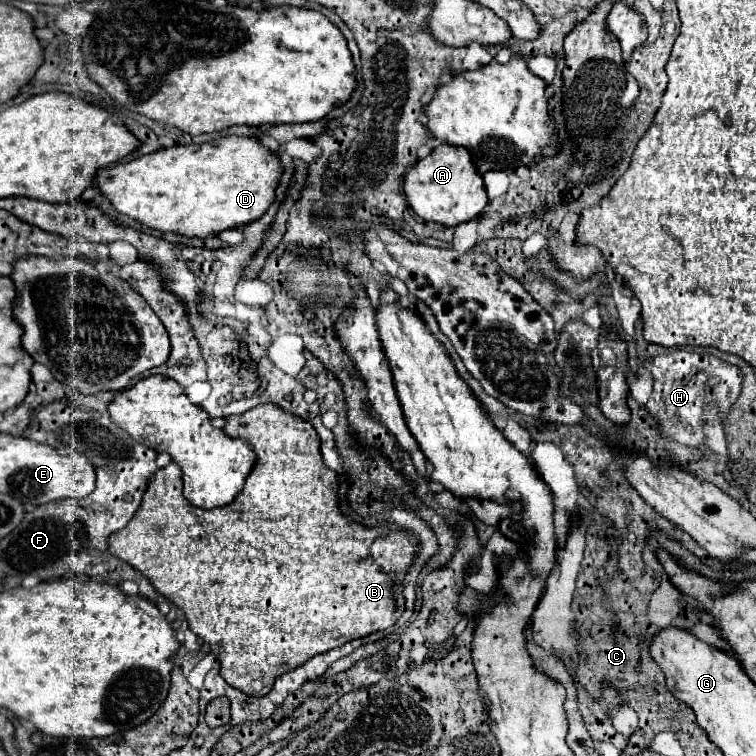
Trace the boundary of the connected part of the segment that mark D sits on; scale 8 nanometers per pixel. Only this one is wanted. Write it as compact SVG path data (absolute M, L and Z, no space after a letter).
M224 136L206 144L190 146L180 144L172 148L162 148L154 154L146 154L130 162L112 164L106 170L98 172L96 186L102 190L102 194L112 202L112 206L118 212L142 222L148 228L208 238L228 228L242 228L258 220L262 214L266 214L268 206L276 198L280 176L282 176L280 158L266 146L262 146L258 138Z

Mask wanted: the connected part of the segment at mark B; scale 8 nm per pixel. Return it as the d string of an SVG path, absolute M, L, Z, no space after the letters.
M262 404L262 406L256 406L240 416L230 416L226 426L224 426L224 432L228 436L234 436L234 438L236 436L246 438L258 456L256 466L250 472L250 476L246 478L244 490L236 496L236 500L230 502L228 506L222 506L222 508L202 510L198 516L200 524L196 524L196 506L192 506L184 496L180 496L180 482L178 482L180 470L172 462L166 468L160 468L152 476L154 480L150 482L150 486L144 494L142 506L138 508L134 518L128 522L128 526L118 530L114 536L110 536L110 552L114 556L118 556L120 560L128 562L130 566L134 566L136 570L140 570L160 594L164 594L170 602L174 602L178 608L184 610L190 630L200 640L210 644L210 652L218 658L218 662L222 666L220 674L230 686L242 690L248 696L266 696L272 690L272 684L280 674L304 664L306 660L310 660L312 656L316 656L320 652L338 648L354 638L362 638L362 636L368 636L368 634L378 632L378 630L386 630L402 616L406 606L402 606L404 600L400 594L400 584L402 584L402 578L406 576L406 572L410 570L414 558L418 556L418 538L408 534L406 530L400 530L396 524L364 526L360 522L350 520L346 514L340 512L338 474L334 470L326 468L322 454L320 454L320 438L310 422L306 422L294 414L286 414L286 410L282 410L274 404Z

